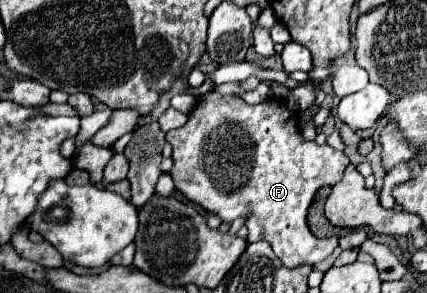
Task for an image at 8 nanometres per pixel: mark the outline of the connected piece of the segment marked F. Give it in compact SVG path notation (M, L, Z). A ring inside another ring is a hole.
M209 93L201 103L207 103L201 107L211 109L205 113L205 117L203 111L191 111L183 127L167 133L167 141L173 145L171 177L177 191L181 191L189 201L201 205L203 209L219 215L223 223L231 223L243 211L251 211L251 215L245 219L245 225L249 227L247 241L267 241L285 267L293 269L299 265L315 265L331 255L337 247L337 237L317 239L309 231L307 209L319 187L335 185L337 181L341 181L343 171L349 165L347 155L335 151L329 145L319 147L315 141L305 143L299 127L295 131L295 113L289 111L279 99L269 99L259 105L247 105L235 95Z

